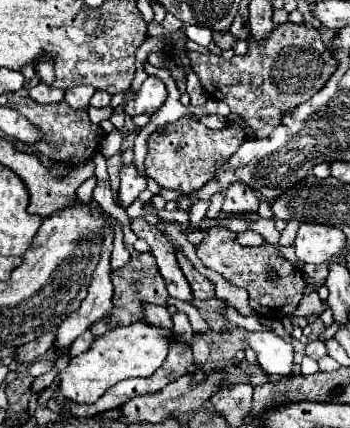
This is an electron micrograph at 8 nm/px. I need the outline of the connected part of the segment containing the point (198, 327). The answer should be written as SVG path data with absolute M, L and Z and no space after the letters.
M173 297L168 298L168 305L174 305L178 311L184 312L188 315L194 332L200 334L201 336L216 334L210 329L209 325L202 318L196 307Z

